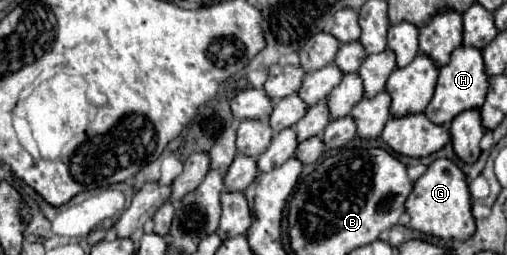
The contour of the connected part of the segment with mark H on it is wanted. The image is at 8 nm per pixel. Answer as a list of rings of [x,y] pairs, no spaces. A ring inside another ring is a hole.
[[[457,46],[451,54],[451,60],[441,68],[435,96],[429,102],[425,114],[431,122],[435,124],[447,124],[451,122],[459,112],[467,108],[481,108],[489,92],[489,74],[483,66],[483,56],[481,50],[475,50],[471,46]]]

